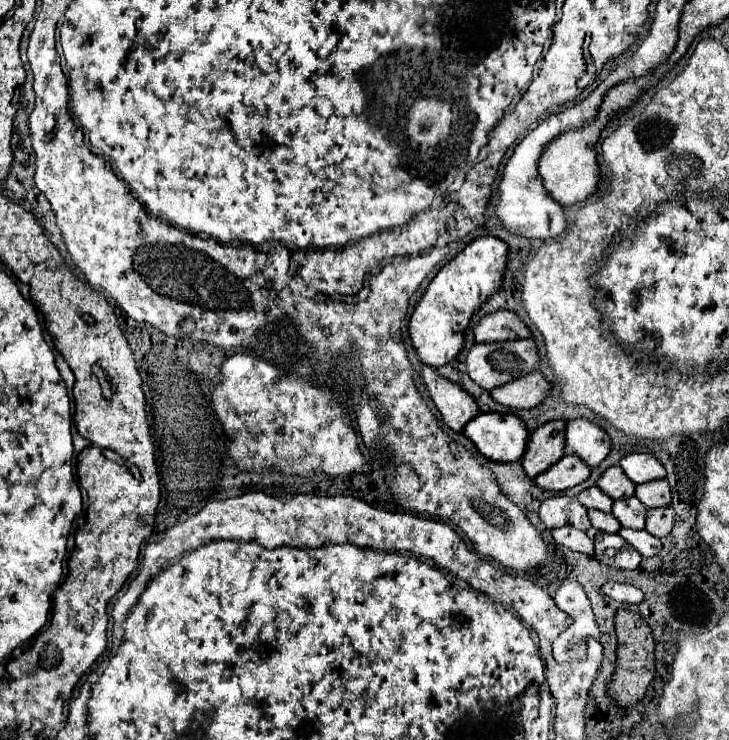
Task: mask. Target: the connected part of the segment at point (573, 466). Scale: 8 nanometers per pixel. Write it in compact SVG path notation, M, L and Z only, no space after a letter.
M563 455L563 459L535 477L535 483L547 491L565 491L583 483L591 475L591 469L577 455Z

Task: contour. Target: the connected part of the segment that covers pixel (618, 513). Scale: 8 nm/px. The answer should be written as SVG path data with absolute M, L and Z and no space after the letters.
M637 497L629 499L617 499L613 503L613 515L619 519L623 527L629 529L643 529L645 527L645 505Z

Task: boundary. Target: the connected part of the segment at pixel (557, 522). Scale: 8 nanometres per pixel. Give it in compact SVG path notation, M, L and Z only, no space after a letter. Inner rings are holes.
M555 495L545 499L541 503L539 517L547 525L547 529L573 525L581 531L587 531L591 527L587 509L577 501L577 497L567 497L567 495Z

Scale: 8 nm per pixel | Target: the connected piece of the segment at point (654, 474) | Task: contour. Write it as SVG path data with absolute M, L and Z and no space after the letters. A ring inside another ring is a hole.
M633 453L619 461L625 475L635 483L647 483L665 477L665 467L651 453Z

